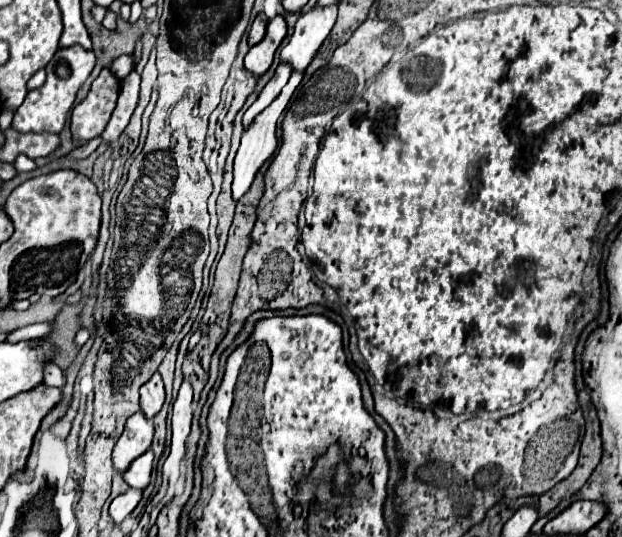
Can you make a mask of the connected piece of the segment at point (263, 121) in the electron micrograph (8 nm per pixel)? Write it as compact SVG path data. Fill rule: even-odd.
M293 71L289 83L283 87L283 91L279 93L279 97L277 97L267 109L263 109L263 113L259 113L259 115L255 117L255 121L251 121L251 125L243 131L241 145L239 145L239 151L237 151L237 155L235 155L235 163L233 163L233 199L235 199L235 201L239 201L239 197L243 197L243 193L251 187L251 183L253 183L257 171L259 171L259 169L263 167L263 163L275 153L275 149L277 149L277 133L275 133L275 131L277 131L277 119L279 119L279 115L285 111L285 107L287 107L291 95L293 95L295 89L299 87L301 79L303 79L303 71Z

